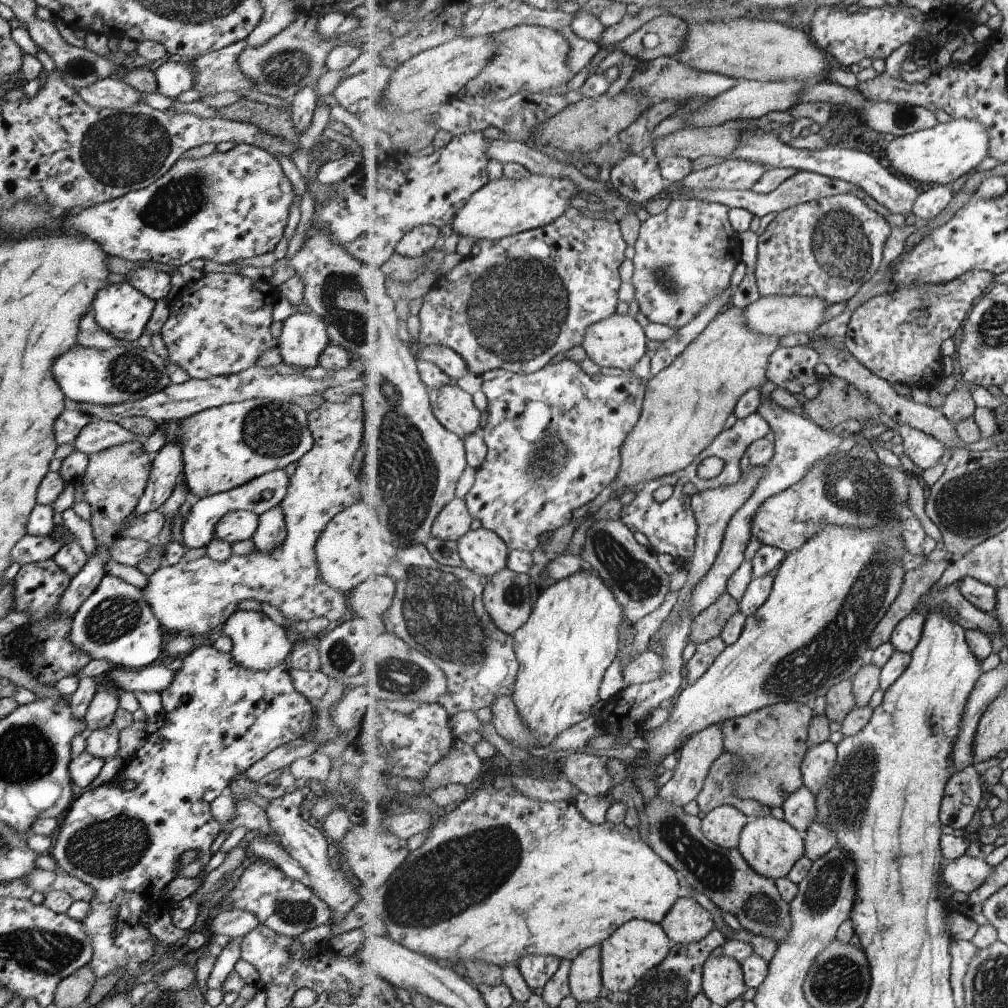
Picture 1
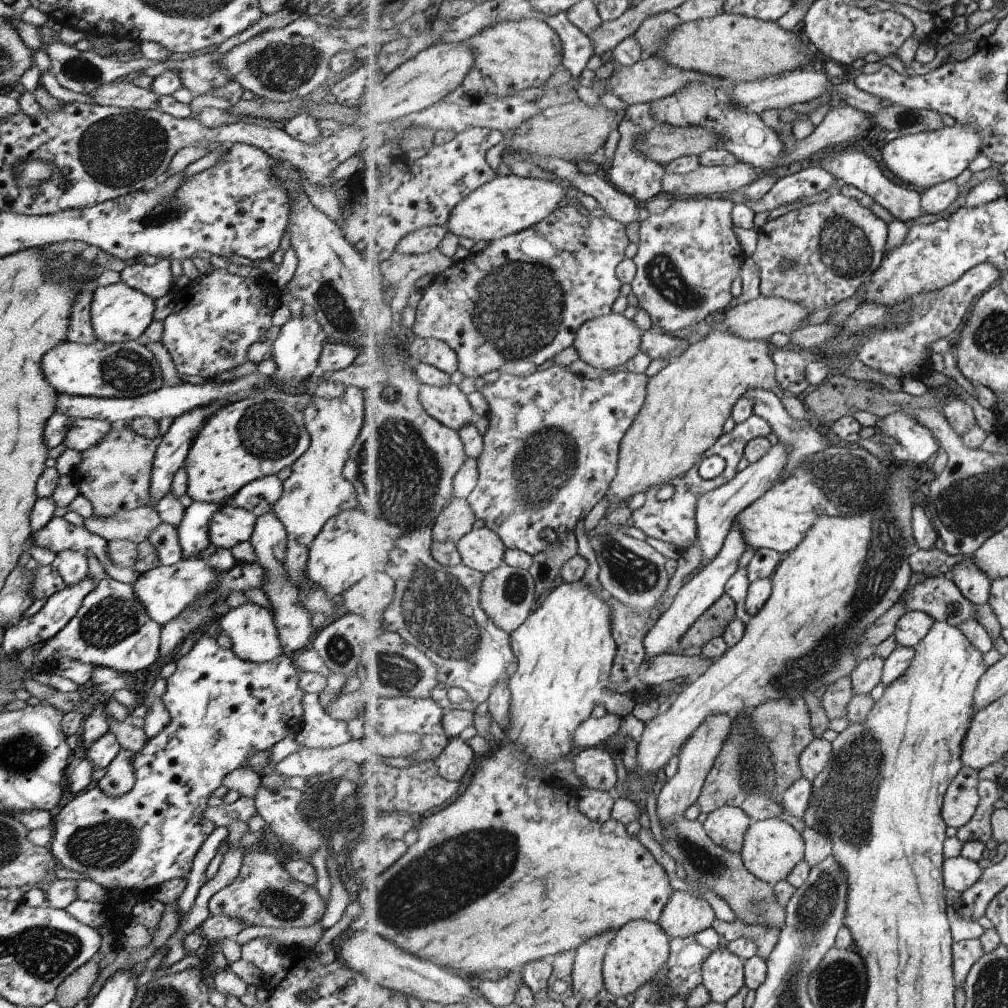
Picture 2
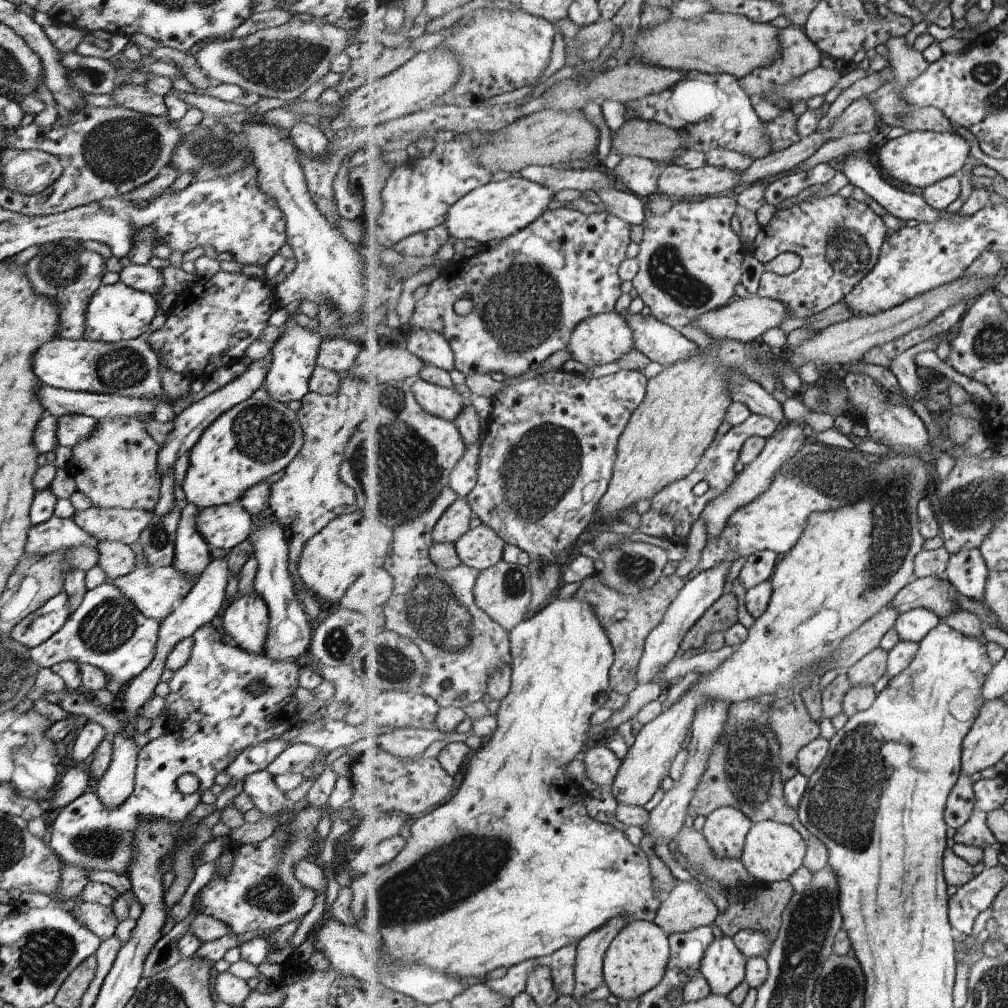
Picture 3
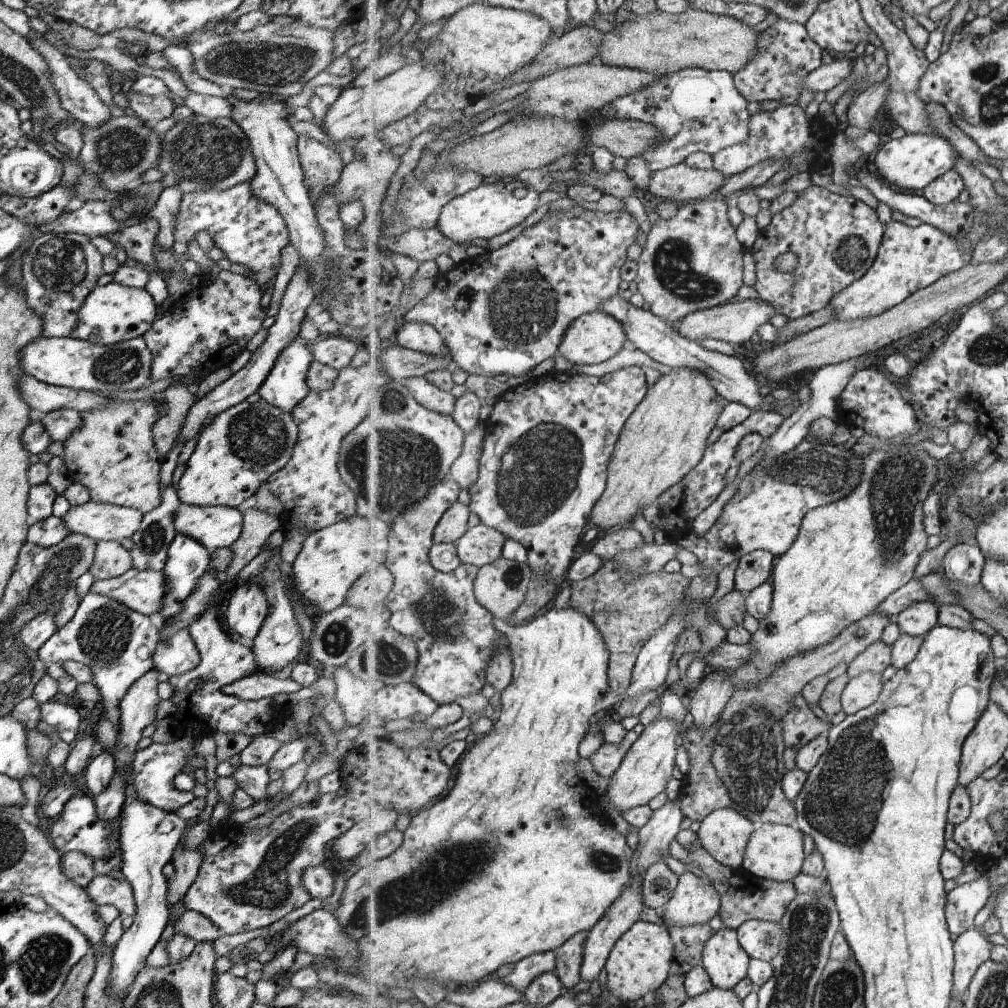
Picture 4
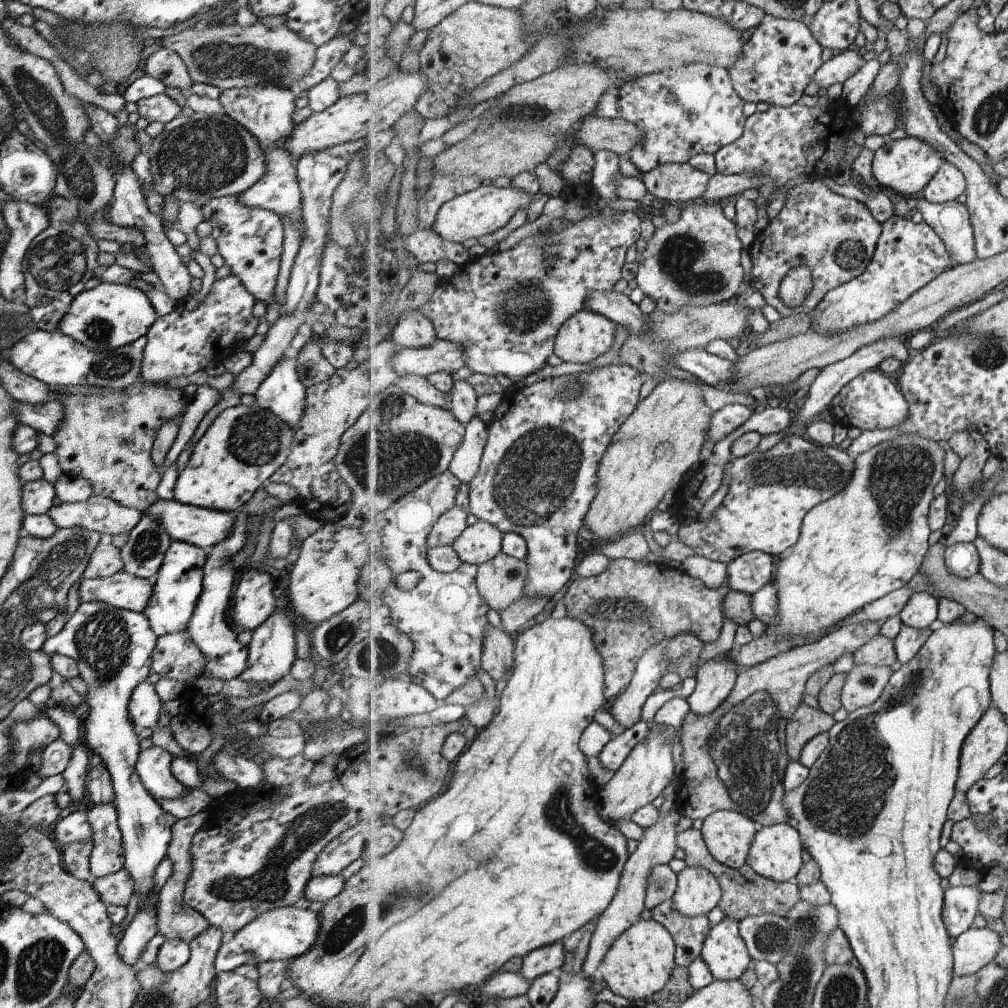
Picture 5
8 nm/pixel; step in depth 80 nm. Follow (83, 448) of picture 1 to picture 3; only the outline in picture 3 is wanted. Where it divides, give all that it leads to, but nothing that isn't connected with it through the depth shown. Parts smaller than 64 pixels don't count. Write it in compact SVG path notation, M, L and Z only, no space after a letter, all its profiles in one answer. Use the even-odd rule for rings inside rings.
M70 414L56 417L55 436L57 444L71 448L80 443L94 428L96 419L85 415Z

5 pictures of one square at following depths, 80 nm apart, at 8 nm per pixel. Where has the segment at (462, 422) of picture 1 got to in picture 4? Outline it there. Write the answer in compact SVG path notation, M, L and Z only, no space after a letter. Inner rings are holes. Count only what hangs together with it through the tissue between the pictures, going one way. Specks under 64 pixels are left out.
M415 377L405 380L405 386L419 404L428 409L451 415L455 408L456 398L449 391L441 390L438 386L431 384L427 377Z

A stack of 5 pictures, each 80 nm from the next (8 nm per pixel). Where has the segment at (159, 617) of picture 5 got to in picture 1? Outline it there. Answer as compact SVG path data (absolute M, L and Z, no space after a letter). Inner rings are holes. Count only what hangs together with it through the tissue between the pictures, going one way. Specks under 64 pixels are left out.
M277 469L255 477L230 491L197 499L191 508L189 508L189 512L181 525L181 540L183 541L184 547L189 549L206 546L213 538L215 523L220 519L220 516L223 516L226 512L244 510L251 511L253 514L259 516L271 507L278 506L286 493L287 484L287 476L285 476L281 469Z

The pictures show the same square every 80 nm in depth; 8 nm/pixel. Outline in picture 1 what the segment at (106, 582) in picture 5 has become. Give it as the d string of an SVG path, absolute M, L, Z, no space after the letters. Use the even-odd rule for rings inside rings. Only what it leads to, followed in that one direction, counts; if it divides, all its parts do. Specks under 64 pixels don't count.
M359 392L351 393L342 403L330 403L323 401L322 404L319 404L315 410L312 410L306 414L306 425L310 430L312 436L312 445L311 448L295 463L295 470L293 474L288 478L288 484L286 486L286 493L284 497L279 502L278 507L283 513L284 525L286 528L286 535L284 541L280 544L278 549L271 551L270 553L263 554L255 550L247 556L234 556L231 555L227 560L221 561L212 561L209 557L204 556L193 561L185 561L183 558L177 561L174 565L163 567L160 566L152 574L147 576L147 582L144 584L144 587L141 589L143 600L149 605L150 611L153 613L153 616L158 620L158 623L163 628L163 631L171 630L171 632L177 632L178 634L183 634L184 636L192 636L193 634L203 634L207 630L213 630L215 626L223 624L225 619L228 619L228 616L231 616L233 611L236 611L237 602L239 600L256 600L257 602L266 602L274 606L281 612L285 620L289 619L293 621L294 624L300 623L303 625L310 618L327 618L328 622L339 622L341 616L346 612L349 612L347 608L347 600L345 594L327 586L318 575L318 570L316 569L316 560L314 557L314 544L315 541L319 538L320 532L325 528L325 525L334 514L341 512L344 508L355 504L357 501L362 500L369 493L363 484L362 480L357 480L356 476L350 471L351 459L354 458L355 449L359 446L359 441L361 440L361 435L364 432L364 424L362 420L362 398L360 397Z

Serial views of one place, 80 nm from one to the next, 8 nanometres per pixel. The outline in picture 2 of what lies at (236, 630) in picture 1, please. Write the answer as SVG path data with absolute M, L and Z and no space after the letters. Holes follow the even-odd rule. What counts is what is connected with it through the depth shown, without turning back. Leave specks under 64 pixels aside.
M246 601L237 607L232 607L219 616L219 628L229 636L230 649L240 659L249 662L262 663L275 660L282 654L282 648L277 638L277 631L272 621L272 614L265 607Z

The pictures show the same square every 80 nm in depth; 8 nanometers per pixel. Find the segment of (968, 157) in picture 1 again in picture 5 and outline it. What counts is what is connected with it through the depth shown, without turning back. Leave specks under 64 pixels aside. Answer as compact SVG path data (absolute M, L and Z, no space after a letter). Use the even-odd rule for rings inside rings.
M907 136L887 141L876 153L870 166L883 189L899 192L903 197L919 194L938 174L945 157L932 144L917 137Z

